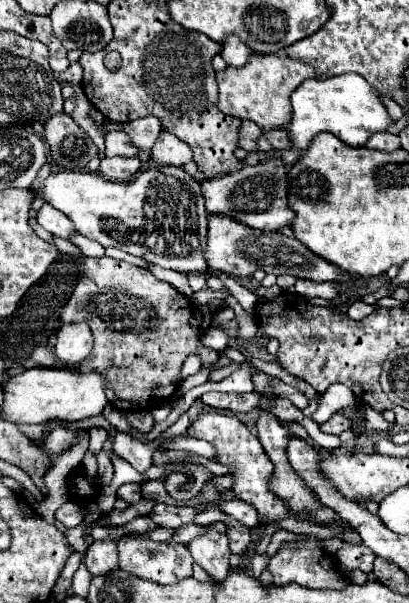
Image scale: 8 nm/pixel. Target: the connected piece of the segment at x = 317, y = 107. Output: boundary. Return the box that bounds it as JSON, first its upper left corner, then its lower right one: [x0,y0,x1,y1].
[286,73,392,155]

